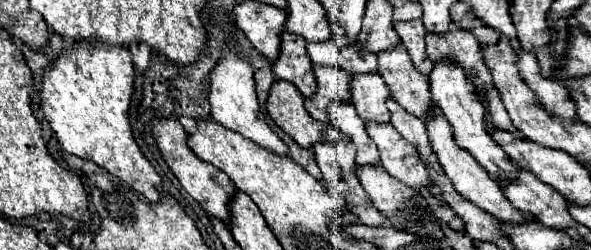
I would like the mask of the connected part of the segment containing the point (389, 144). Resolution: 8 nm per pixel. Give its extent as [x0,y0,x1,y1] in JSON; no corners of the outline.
[366,122,430,188]

